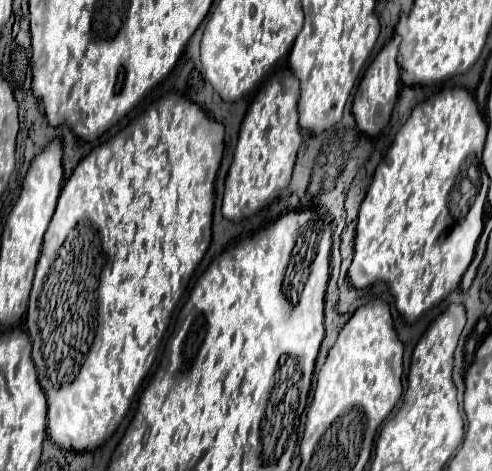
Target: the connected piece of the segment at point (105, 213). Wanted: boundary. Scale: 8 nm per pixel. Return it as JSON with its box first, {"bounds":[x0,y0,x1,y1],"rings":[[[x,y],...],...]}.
{"bounds":[26,57,223,451],"rings":[[[181,57],[170,75],[162,83],[162,92],[164,93],[157,100],[152,102],[141,117],[137,117],[130,124],[115,136],[111,137],[107,143],[95,147],[73,171],[73,175],[67,179],[63,185],[63,191],[59,195],[57,211],[49,223],[49,229],[45,233],[45,247],[37,262],[35,277],[31,293],[29,296],[26,326],[33,343],[33,361],[39,373],[39,383],[47,395],[47,429],[49,437],[61,447],[61,449],[75,449],[75,451],[87,451],[103,445],[119,427],[123,421],[125,413],[131,407],[131,401],[151,369],[161,339],[169,327],[171,313],[177,305],[185,291],[185,287],[192,277],[199,261],[203,259],[209,243],[211,243],[211,221],[213,221],[214,206],[214,183],[219,163],[221,163],[221,153],[223,153],[223,125],[213,121],[207,111],[200,105],[192,102],[190,99],[182,98],[175,87],[175,77],[179,73],[179,64]]]}

